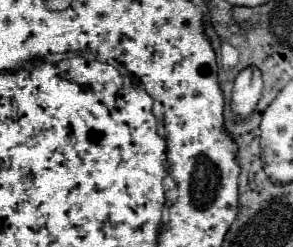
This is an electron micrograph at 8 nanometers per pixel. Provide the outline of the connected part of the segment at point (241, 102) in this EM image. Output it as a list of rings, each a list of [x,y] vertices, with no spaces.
[[[246,68],[238,74],[232,92],[232,112],[246,120],[254,110],[262,96],[262,78],[258,68]]]

